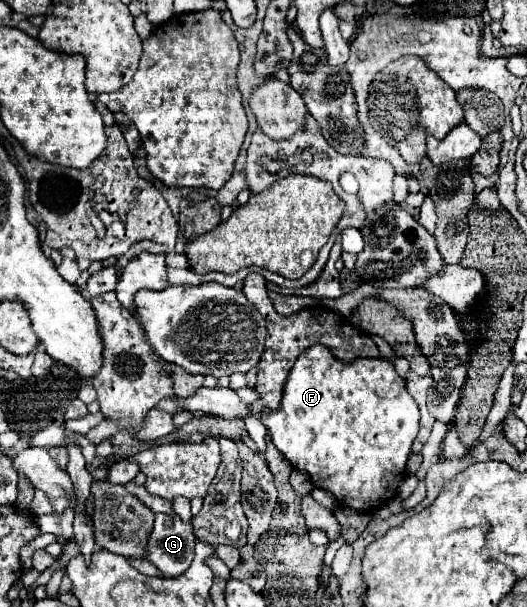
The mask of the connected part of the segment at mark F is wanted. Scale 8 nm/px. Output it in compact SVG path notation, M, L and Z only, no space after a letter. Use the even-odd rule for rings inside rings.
M314 345L310 349L306 349L294 363L294 367L290 369L290 375L284 383L284 395L282 395L282 401L280 401L280 407L278 411L262 411L260 413L260 421L262 425L266 427L272 443L276 445L276 449L292 463L294 469L306 473L312 483L318 487L318 489L326 489L330 493L334 493L338 505L342 507L350 507L354 511L360 511L360 513L370 513L374 509L378 509L380 505L384 505L386 501L394 499L396 497L396 489L398 489L398 483L404 479L404 471L406 471L406 459L408 459L408 453L412 451L412 441L416 439L418 435L418 405L414 401L414 397L408 393L406 389L406 381L396 373L394 365L386 359L356 359L352 363L344 363L340 359L336 359L328 347L324 345Z

